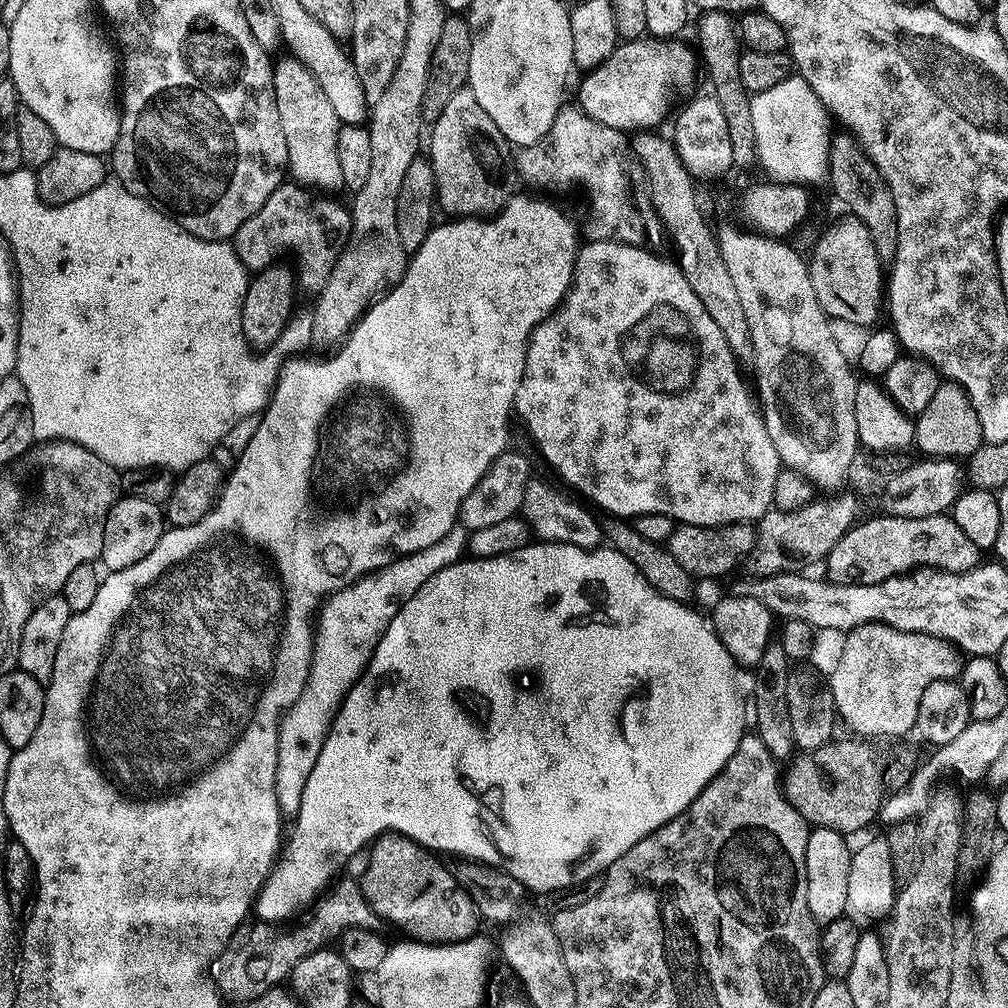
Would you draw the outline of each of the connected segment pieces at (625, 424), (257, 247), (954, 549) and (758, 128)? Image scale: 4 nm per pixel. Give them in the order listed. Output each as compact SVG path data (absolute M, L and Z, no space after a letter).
M590 240L577 251L574 270L572 271L572 284L568 287L568 292L565 293L564 300L561 301L558 307L555 308L547 318L533 329L532 336L528 339L524 373L521 376L521 382L516 391L516 403L514 405L515 415L517 417L520 415L521 422L528 427L528 432L532 435L532 440L536 443L537 450L544 455L545 462L548 463L574 491L581 492L581 494L585 496L585 498L583 497L585 501L593 500L593 502L601 508L601 513L621 518L662 514L663 516L672 517L673 521L679 522L680 524L693 524L694 526L706 526L707 528L719 528L721 524L742 524L745 522L759 521L760 517L764 516L772 508L774 478L778 478L782 467L780 459L778 458L778 450L774 450L774 442L770 442L770 434L766 434L764 417L761 409L758 407L757 401L754 399L753 393L749 390L749 387L747 390L744 386L744 382L740 378L739 372L736 370L738 362L730 350L730 346L726 342L722 330L718 330L718 325L714 322L714 318L710 318L710 314L706 314L706 306L702 306L702 302L698 302L698 294L694 294L694 290L690 290L690 282L686 282L686 278L682 274L679 263L677 263L675 259L667 260L664 256L655 256L654 252L655 251L647 248L635 248L629 244L620 244L617 240Z
M285 182L266 198L266 202L262 202L258 214L242 222L234 237L234 247L240 261L252 274L288 258L284 256L293 256L298 269L299 291L318 294L326 286L326 278L330 278L330 270L334 270L350 233L352 214L345 205L343 208L336 198L313 194L302 184Z
M879 514L873 520L861 519L830 550L826 557L827 579L834 584L877 584L897 574L907 574L917 568L938 568L942 572L969 572L982 563L982 550L958 530L951 515L941 514L930 518L906 518Z
M793 74L778 82L778 86L770 86L770 90L762 90L751 97L751 117L754 120L754 142L756 143L756 159L759 167L764 167L764 176L778 184L824 184L828 179L828 159L834 135L830 123L828 109L810 90L810 86L799 74Z

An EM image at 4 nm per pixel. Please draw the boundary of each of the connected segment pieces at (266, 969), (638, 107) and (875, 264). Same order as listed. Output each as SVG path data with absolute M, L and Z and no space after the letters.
M337 879L331 891L316 902L315 912L316 916L309 915L309 920L301 928L292 928L289 932L279 932L276 929L279 927L268 922L245 922L236 928L232 941L217 954L210 969L212 981L215 982L221 997L225 1001L237 1000L237 1005L243 1006L248 1000L258 998L272 988L283 985L291 977L294 966L302 962L302 958L331 945L346 929L379 929L382 924L375 910L366 902L355 879Z
M641 38L621 43L580 84L578 107L606 126L621 130L652 130L673 111L672 103L683 92L693 91L698 56L676 38Z
M844 214L841 220L836 220L816 240L812 248L812 256L808 260L810 282L814 282L814 294L822 306L822 310L833 321L845 320L848 324L877 323L876 315L882 312L882 283L884 276L880 274L882 262L874 250L874 242L870 242L870 230L862 226L857 216Z

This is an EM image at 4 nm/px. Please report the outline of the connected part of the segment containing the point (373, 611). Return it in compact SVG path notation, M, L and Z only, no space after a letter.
M463 526L451 528L441 540L434 542L434 546L420 548L416 552L411 552L409 556L399 556L377 572L359 576L346 587L331 593L319 605L318 619L314 624L312 660L308 666L307 683L300 696L281 716L277 734L276 798L285 817L295 817L297 810L302 806L306 778L310 778L310 770L314 770L314 762L318 762L318 754L322 750L322 742L328 738L332 720L336 717L336 712L346 694L355 686L356 679L363 674L365 666L370 662L372 651L378 646L386 626L390 626L394 614L398 614L400 605L405 604L437 570L455 564L461 559L466 550L468 533L469 529Z

